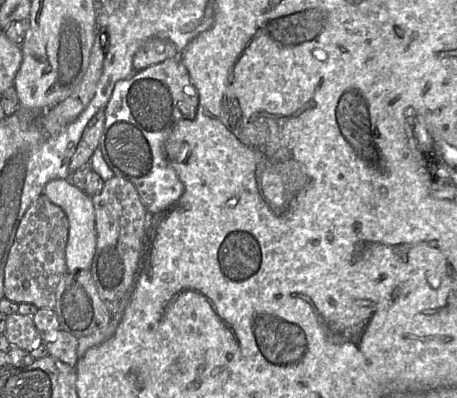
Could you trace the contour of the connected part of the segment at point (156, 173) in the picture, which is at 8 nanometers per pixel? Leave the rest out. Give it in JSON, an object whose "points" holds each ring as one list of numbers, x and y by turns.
{"points":[[178,57,170,58,161,63,149,66,139,72,134,73,134,75,132,75,130,78,117,81,114,85,110,99,108,100,105,106,105,122,102,135,100,137,99,148,102,152,105,162,107,163,109,168,114,172,114,174,118,177,128,180,134,185,139,194,141,202,143,203,149,214,156,214,166,209,171,204,176,202,184,192,184,185,179,179,178,175,176,174,174,168,171,166,171,163,166,156,165,143,168,140,173,127,180,120,195,118,197,113,198,102,198,92,190,80,186,67,183,65,183,63]]}

